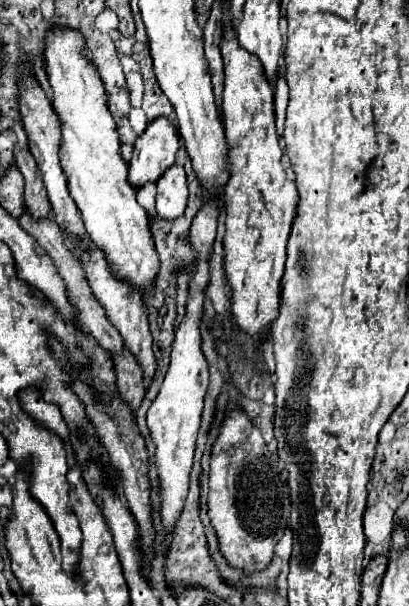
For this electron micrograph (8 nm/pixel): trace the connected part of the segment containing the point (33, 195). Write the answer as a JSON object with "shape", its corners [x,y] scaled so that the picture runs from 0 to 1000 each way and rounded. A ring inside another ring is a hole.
{"shape":[[[39,248],[39,274],[54,284],[59,300],[64,300],[59,330],[64,330],[68,350],[83,350],[83,356],[93,356],[98,363],[122,360],[127,343],[122,343],[122,333],[112,323],[112,310],[103,304],[103,287],[98,287],[78,254],[68,248],[64,251]]]}

